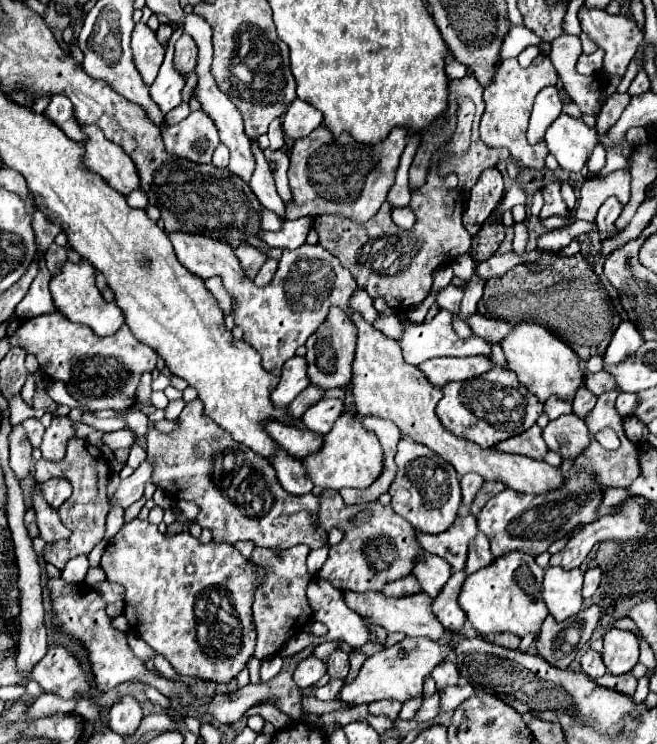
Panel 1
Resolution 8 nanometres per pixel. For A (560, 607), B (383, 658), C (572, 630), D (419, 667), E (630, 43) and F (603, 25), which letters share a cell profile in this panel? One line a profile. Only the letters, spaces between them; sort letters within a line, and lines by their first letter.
A
B D
C
E F

